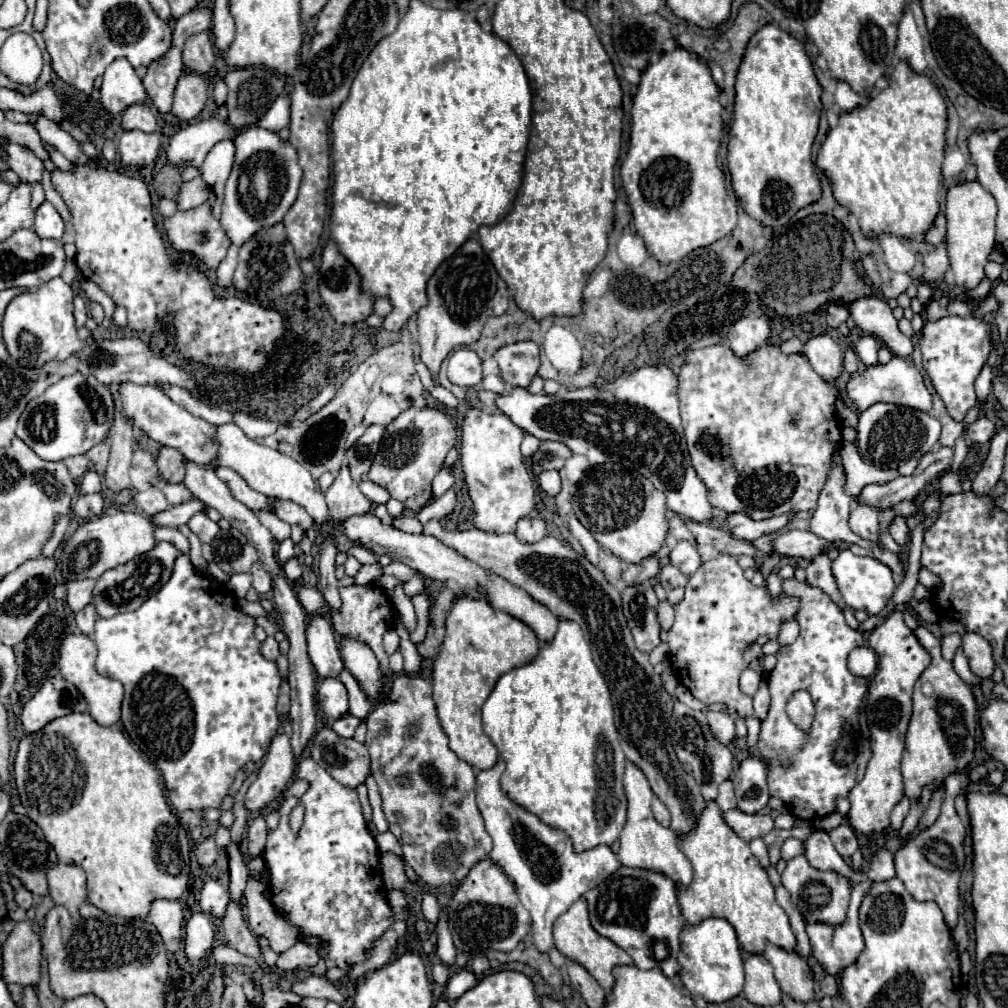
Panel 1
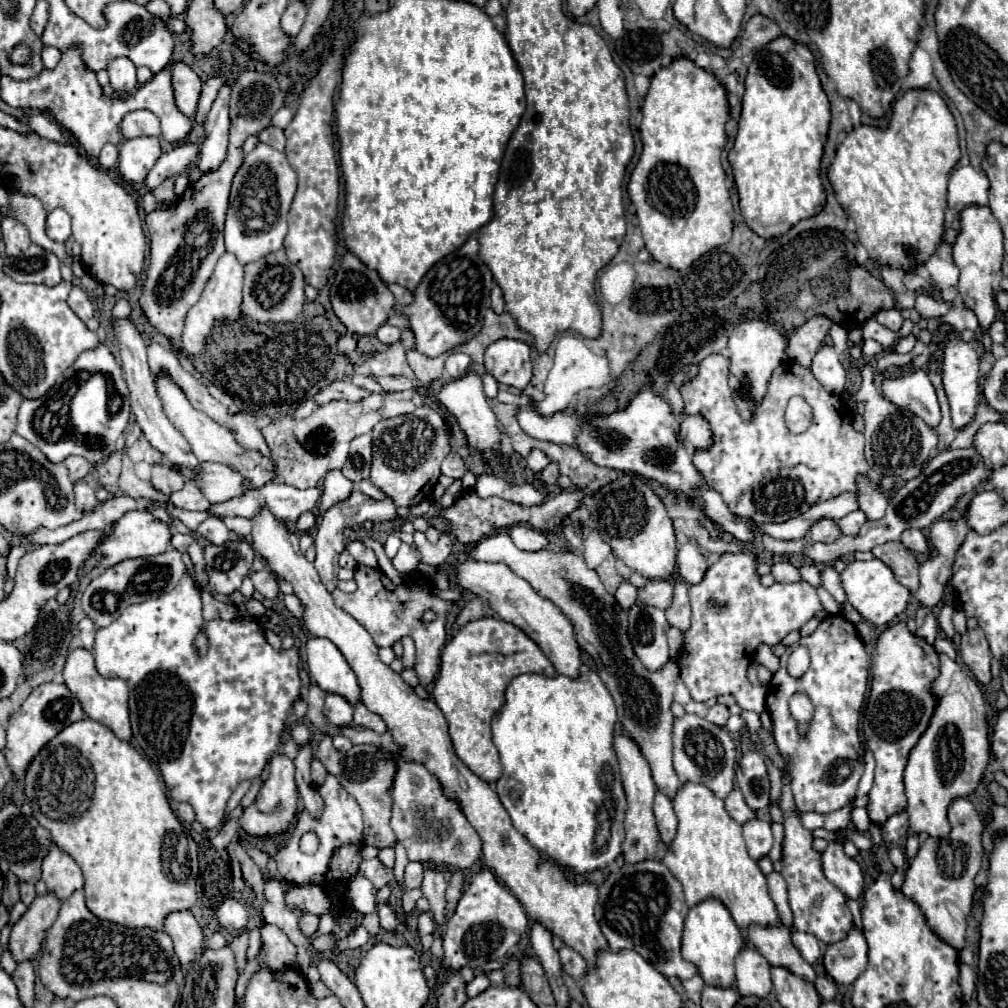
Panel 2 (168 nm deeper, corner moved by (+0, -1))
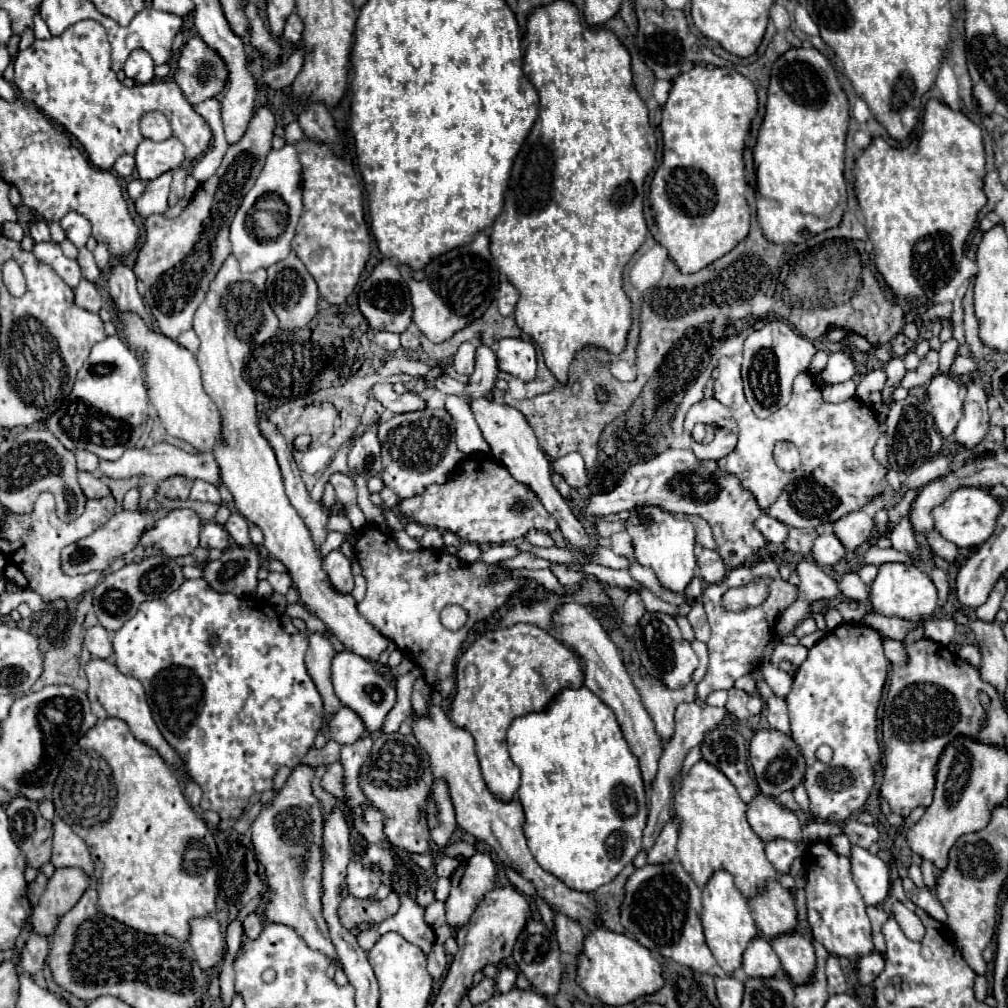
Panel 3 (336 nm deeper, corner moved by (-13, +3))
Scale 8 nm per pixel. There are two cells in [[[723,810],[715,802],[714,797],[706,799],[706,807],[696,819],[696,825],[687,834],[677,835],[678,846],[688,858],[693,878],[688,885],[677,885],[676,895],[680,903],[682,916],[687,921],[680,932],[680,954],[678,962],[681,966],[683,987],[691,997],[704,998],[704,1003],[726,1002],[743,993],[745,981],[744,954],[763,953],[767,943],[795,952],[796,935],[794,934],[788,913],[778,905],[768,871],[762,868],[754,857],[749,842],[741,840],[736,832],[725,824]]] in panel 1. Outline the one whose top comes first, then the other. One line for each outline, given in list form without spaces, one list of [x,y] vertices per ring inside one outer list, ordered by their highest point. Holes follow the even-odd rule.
[[[714,797],[706,799],[706,807],[687,834],[677,835],[678,846],[688,858],[693,878],[688,885],[677,885],[676,895],[682,916],[689,924],[700,924],[706,918],[728,920],[744,954],[763,953],[767,943],[795,952],[794,934],[788,913],[778,905],[768,871],[754,857],[749,842],[741,840],[725,824],[723,810]]]
[[[706,918],[700,924],[687,923],[680,932],[679,940],[678,962],[681,966],[679,976],[691,997],[699,999],[698,996],[702,996],[704,1003],[720,1003],[743,993],[744,951],[740,947],[734,927],[728,920]]]

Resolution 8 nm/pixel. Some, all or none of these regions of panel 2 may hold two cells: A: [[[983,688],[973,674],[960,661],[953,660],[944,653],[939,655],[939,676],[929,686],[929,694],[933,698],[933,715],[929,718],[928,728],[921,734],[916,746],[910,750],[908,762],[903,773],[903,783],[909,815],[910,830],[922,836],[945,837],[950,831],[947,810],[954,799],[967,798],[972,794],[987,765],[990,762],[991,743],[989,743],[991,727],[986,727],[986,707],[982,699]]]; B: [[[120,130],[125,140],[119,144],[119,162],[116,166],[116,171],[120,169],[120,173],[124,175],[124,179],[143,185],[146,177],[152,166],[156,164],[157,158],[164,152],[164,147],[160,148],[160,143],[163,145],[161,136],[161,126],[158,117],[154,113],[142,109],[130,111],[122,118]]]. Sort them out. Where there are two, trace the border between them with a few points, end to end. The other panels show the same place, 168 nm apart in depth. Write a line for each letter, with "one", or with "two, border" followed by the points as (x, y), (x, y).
A: one
B: two, border (125, 139), (143, 135), (158, 136), (161, 139)

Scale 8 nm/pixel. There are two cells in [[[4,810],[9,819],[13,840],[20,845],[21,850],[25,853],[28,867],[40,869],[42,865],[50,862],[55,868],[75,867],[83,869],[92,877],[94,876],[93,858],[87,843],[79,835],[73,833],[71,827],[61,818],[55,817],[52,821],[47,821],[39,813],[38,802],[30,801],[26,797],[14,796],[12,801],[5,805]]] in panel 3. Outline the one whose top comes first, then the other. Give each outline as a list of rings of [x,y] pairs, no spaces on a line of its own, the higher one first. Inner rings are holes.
[[[14,796],[4,808],[13,840],[25,853],[28,867],[40,869],[52,856],[53,823],[39,813],[39,804]]]
[[[55,817],[53,823],[52,856],[50,863],[55,868],[75,867],[94,876],[93,858],[89,847],[79,835],[61,818]]]

